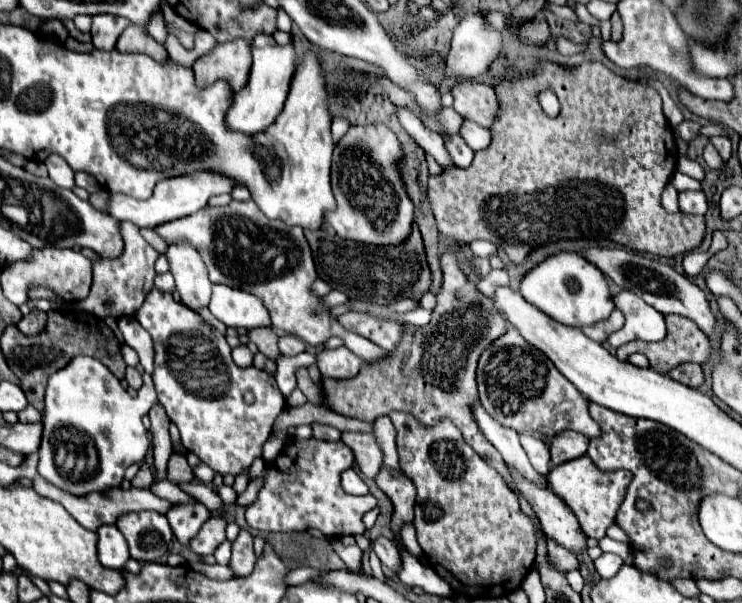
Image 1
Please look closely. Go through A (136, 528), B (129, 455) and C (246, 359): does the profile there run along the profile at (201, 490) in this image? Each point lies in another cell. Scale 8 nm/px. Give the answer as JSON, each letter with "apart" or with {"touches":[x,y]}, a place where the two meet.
{"A":"apart","B":"apart","C":"apart"}

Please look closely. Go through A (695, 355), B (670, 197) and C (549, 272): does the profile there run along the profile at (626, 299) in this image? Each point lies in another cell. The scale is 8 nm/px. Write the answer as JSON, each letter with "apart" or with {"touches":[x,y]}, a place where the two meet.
{"A":{"touches":[648,341]},"B":"apart","C":{"touches":[613,302]}}

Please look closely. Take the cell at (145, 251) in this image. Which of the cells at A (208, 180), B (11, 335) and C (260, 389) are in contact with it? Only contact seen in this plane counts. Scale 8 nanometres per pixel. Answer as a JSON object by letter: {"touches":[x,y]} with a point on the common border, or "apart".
{"A":{"touches":[131,222]},"B":{"touches":[88,313]},"C":{"touches":[143,301]}}

